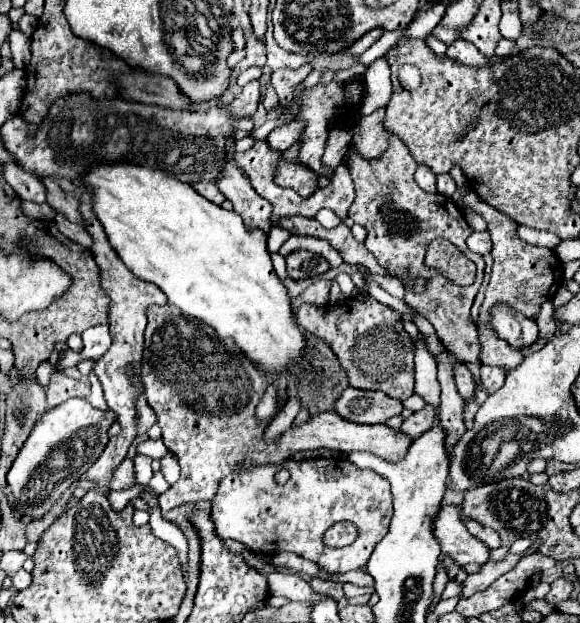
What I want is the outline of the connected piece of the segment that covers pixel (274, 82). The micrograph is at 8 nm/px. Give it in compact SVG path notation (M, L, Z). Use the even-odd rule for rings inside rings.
M303 66L299 70L289 70L289 68L281 68L275 70L271 76L271 86L277 92L279 103L287 106L291 102L291 90L295 90L295 86L311 72L311 66Z

